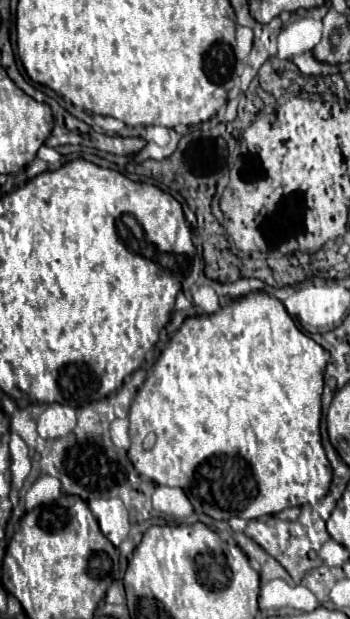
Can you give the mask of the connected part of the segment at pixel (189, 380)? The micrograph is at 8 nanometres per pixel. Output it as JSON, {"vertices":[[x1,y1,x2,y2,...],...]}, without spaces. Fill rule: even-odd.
{"vertices":[[250,292,242,296,240,300,220,308,214,314,204,314,204,316,190,316,184,320,180,330,172,336,168,346,162,350,158,362,152,368,152,374,146,378,142,388,138,390,132,406,130,406,130,448,128,456,138,470,140,476,146,476,154,480,156,484,164,486,178,486,186,492,188,500,192,502,196,512,208,514,214,520,228,520,228,500,230,500,230,516,240,516,244,520,254,520,264,514,278,514,280,510,288,506,302,506,302,504,316,504,328,494,330,480,332,480,332,466,326,458,322,438,320,438,320,416,322,416,322,406,320,406,320,396,322,396,322,378,324,378,324,368,328,362,330,354,316,344,310,336,298,330,296,322,290,318,290,314,284,310,284,304,268,294,262,292],[148,434,150,440,150,450,142,446,144,438]]}

